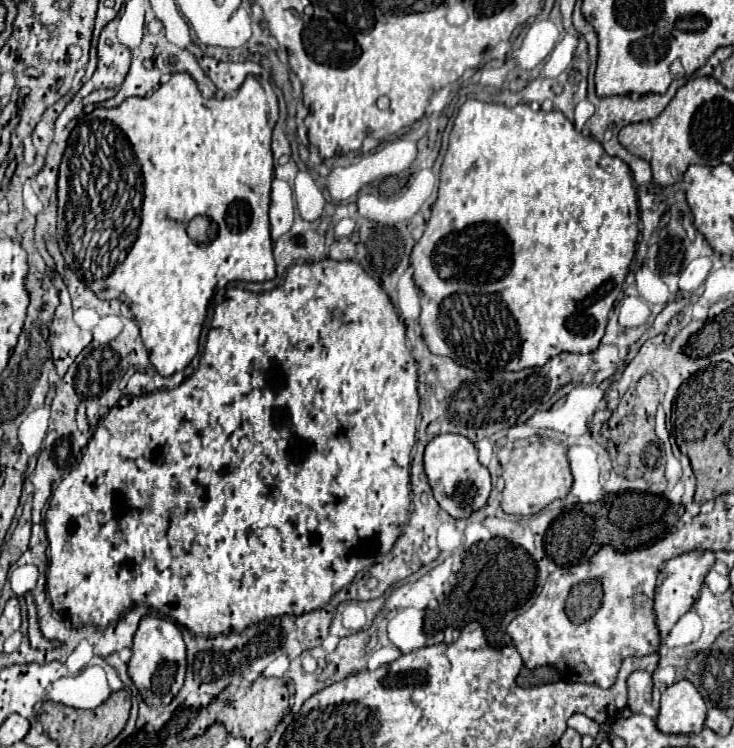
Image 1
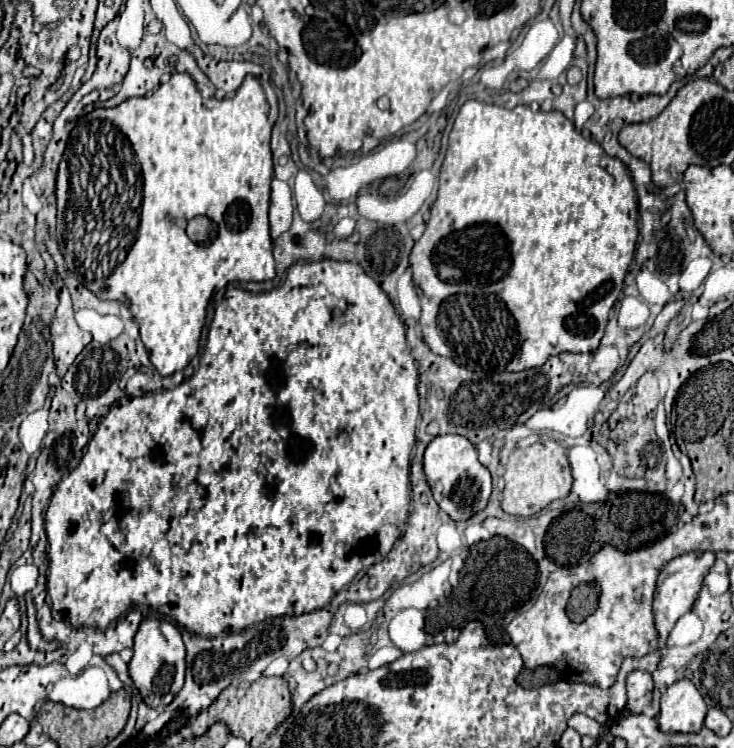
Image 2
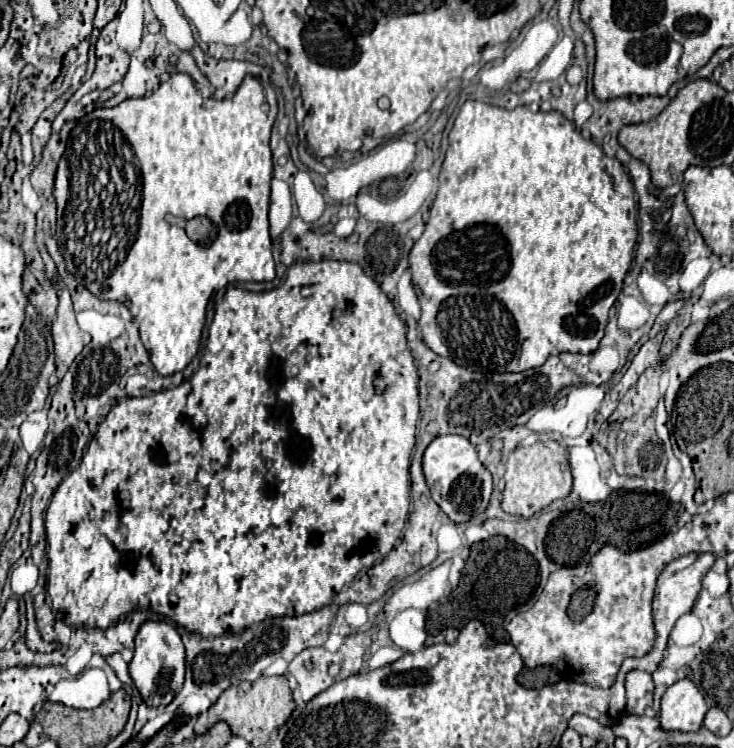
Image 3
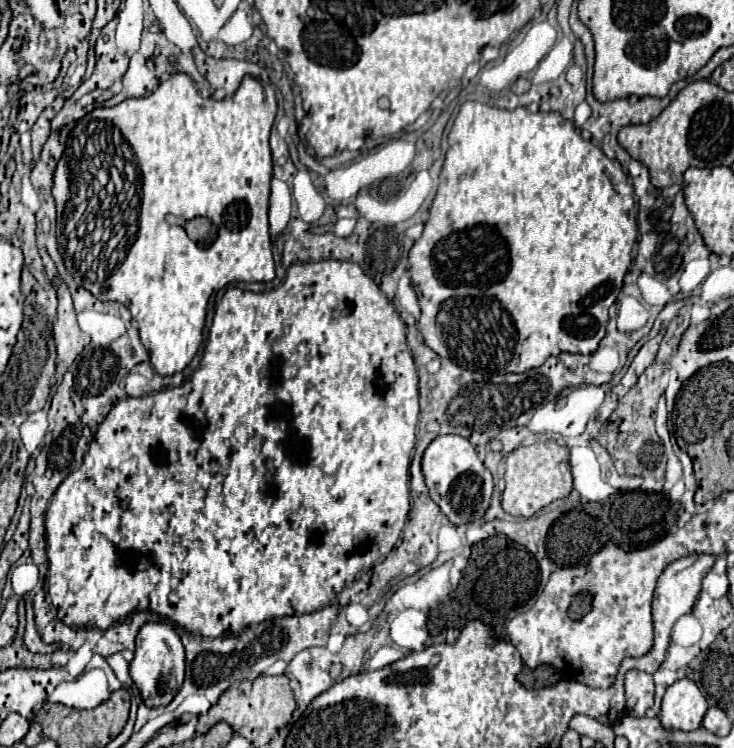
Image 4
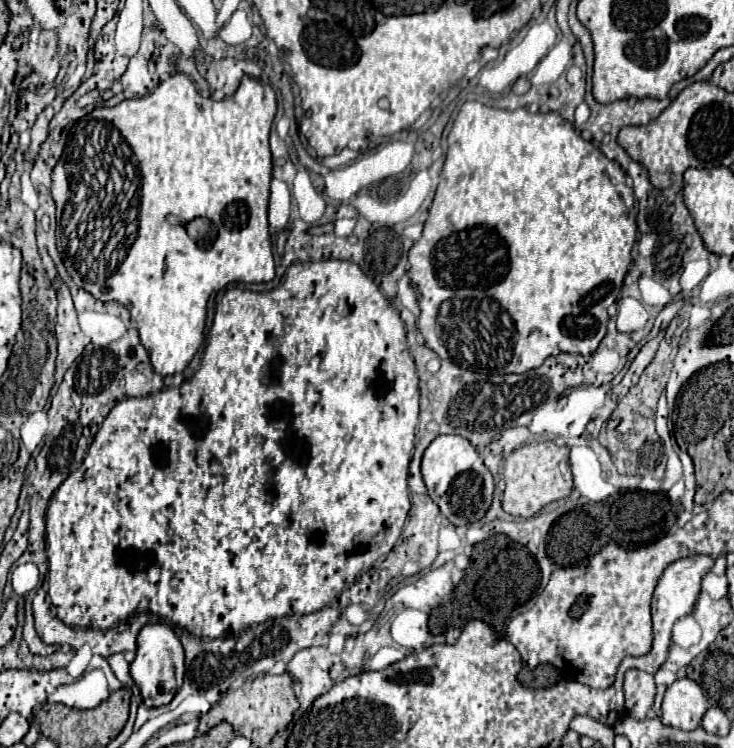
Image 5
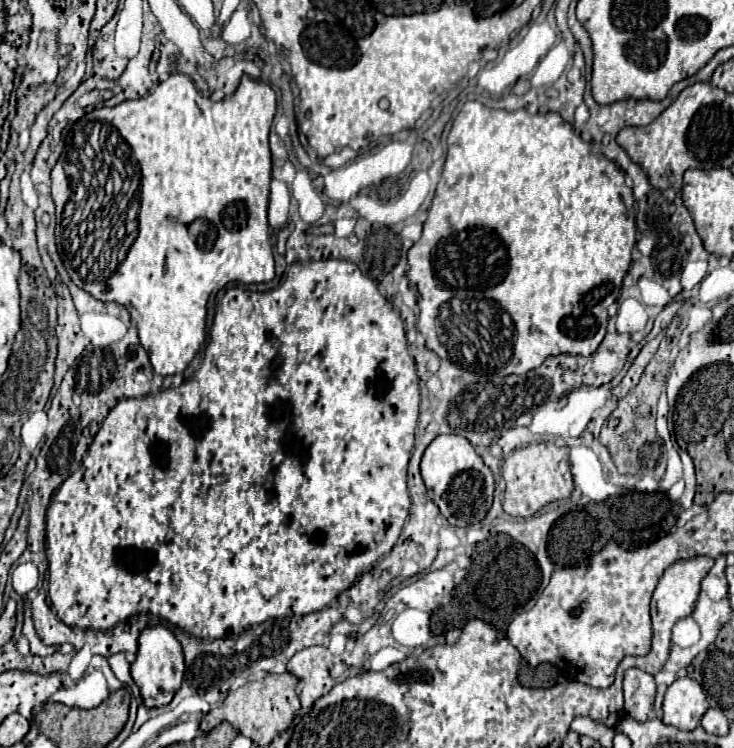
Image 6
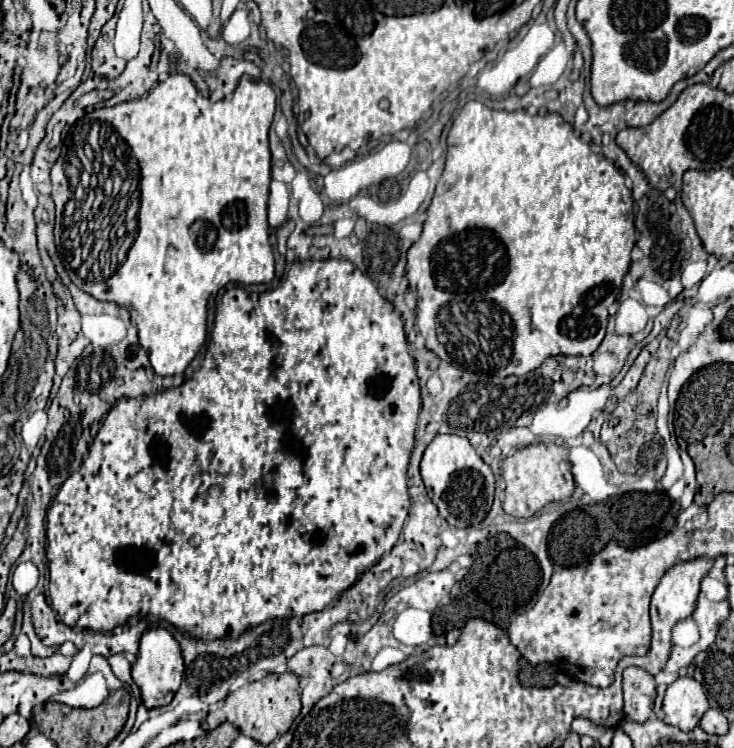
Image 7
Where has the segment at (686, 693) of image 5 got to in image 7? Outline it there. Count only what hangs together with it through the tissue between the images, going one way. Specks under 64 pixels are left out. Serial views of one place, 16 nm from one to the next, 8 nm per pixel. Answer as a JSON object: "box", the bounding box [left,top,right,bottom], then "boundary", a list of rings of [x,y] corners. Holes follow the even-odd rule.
{"box":[662,676,708,732],"boundary":[[[684,676],[668,686],[662,708],[666,724],[690,732],[698,726],[700,716],[704,716],[708,710],[708,700],[702,684]]]}

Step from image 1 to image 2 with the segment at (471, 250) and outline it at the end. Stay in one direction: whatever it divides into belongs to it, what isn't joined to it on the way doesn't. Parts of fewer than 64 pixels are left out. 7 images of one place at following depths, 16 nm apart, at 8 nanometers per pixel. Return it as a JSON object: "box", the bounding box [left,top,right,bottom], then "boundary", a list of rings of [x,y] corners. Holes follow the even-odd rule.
{"box":[410,100,638,372],"boundary":[[[466,100],[454,120],[450,132],[450,146],[440,170],[440,188],[438,198],[432,204],[430,220],[422,238],[414,244],[410,254],[412,278],[414,284],[422,290],[422,314],[420,328],[422,338],[434,354],[448,356],[456,364],[472,368],[476,372],[520,372],[534,366],[544,366],[550,356],[562,352],[594,352],[604,336],[608,322],[608,312],[622,294],[624,276],[634,260],[638,240],[638,204],[636,188],[628,166],[604,152],[604,148],[592,140],[584,138],[574,124],[558,110],[552,112],[534,112],[530,106],[520,104],[516,108],[504,108],[496,104],[486,104],[478,100]]]}

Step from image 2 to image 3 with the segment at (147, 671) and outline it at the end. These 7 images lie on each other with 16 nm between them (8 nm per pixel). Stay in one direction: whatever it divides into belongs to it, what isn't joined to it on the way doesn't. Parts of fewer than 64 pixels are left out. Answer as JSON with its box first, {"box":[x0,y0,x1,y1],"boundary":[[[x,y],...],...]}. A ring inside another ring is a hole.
{"box":[130,620,186,706],"boundary":[[[146,620],[134,640],[134,658],[130,662],[130,676],[148,706],[166,706],[184,684],[186,650],[178,630],[166,620]]]}

